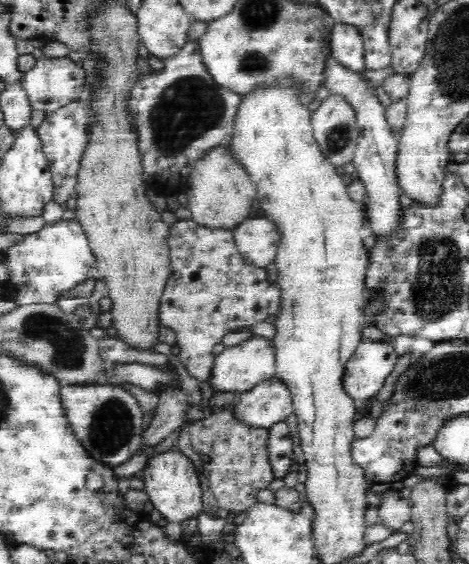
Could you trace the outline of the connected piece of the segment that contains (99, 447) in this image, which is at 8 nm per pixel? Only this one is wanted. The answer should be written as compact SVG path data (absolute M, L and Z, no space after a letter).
M97 382L62 386L60 401L77 438L99 462L114 468L138 449L144 432L143 411L137 394L125 385Z

